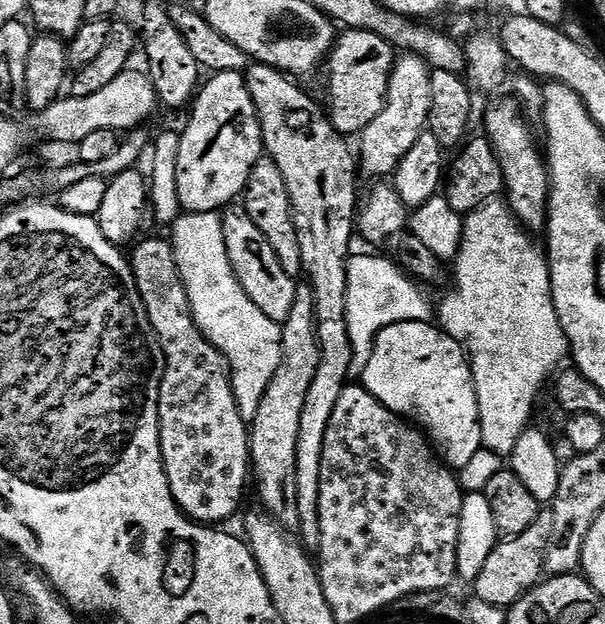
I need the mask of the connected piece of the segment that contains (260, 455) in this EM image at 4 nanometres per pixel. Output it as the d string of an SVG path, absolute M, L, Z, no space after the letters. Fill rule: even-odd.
M304 283L296 290L294 307L290 307L290 315L280 330L282 335L282 359L278 363L278 371L274 371L274 379L270 379L270 387L266 387L266 395L258 407L258 415L250 422L250 473L260 484L260 501L265 505L267 516L279 521L281 526L295 526L298 522L298 479L296 478L296 456L298 455L298 423L302 423L302 407L306 407L306 395L310 392L310 379L318 371L320 362L320 344L316 334L316 307L311 285Z

